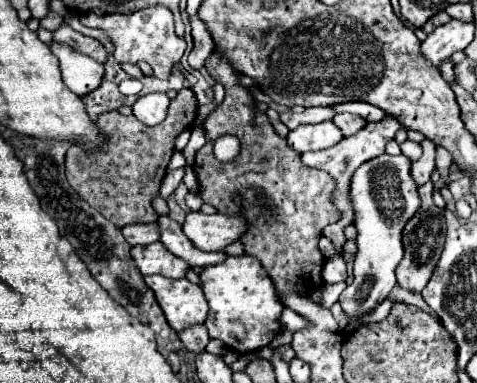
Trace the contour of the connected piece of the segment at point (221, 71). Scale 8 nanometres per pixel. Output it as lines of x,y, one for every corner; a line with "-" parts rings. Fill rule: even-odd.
216,49
206,59
204,67
214,81
224,85
226,97
224,103
204,121
208,141
196,153
194,163
194,173
200,183
200,195
204,203
214,205
218,213
246,215
250,231
240,241
246,249
246,255
252,255
262,263
278,291
286,293
290,289
300,295
308,295
312,293
312,289
322,285
324,257
318,249
322,229
342,217
332,201
336,181
324,171
306,167
300,161
300,155
288,147
286,139
278,137
266,113
256,111
256,101
252,93
240,85
238,73
-
222,135
234,135
240,139
240,153
228,163
218,161
212,151
214,141
-
234,195
242,195
242,201
234,203
-
262,227
266,231
270,229
270,233
276,233
276,229
280,229
280,235
266,237
266,233
262,233

